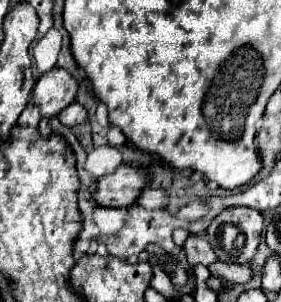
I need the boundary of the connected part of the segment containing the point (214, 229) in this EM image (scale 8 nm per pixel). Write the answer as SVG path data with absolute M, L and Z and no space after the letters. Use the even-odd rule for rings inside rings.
M227 208L223 210L207 228L205 238L213 246L219 260L227 264L247 264L255 256L263 230L263 216L251 208ZM223 224L233 224L239 228L239 238L235 244L223 244L221 232Z

